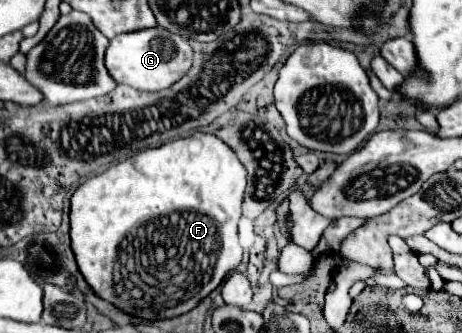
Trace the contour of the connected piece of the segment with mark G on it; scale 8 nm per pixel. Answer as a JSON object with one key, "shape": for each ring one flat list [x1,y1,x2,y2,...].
{"shape":[[162,27,132,31,116,35,106,49,106,67,108,73,124,85,142,91,162,91,180,81,192,67,192,47,188,39,172,35]]}

